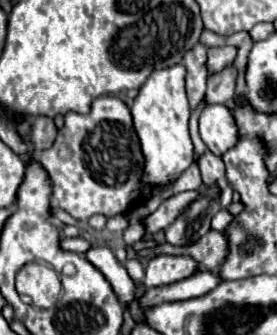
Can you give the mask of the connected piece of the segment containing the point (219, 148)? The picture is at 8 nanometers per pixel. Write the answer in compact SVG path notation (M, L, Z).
M208 105L200 113L200 137L214 155L224 155L238 143L238 125L226 105Z

